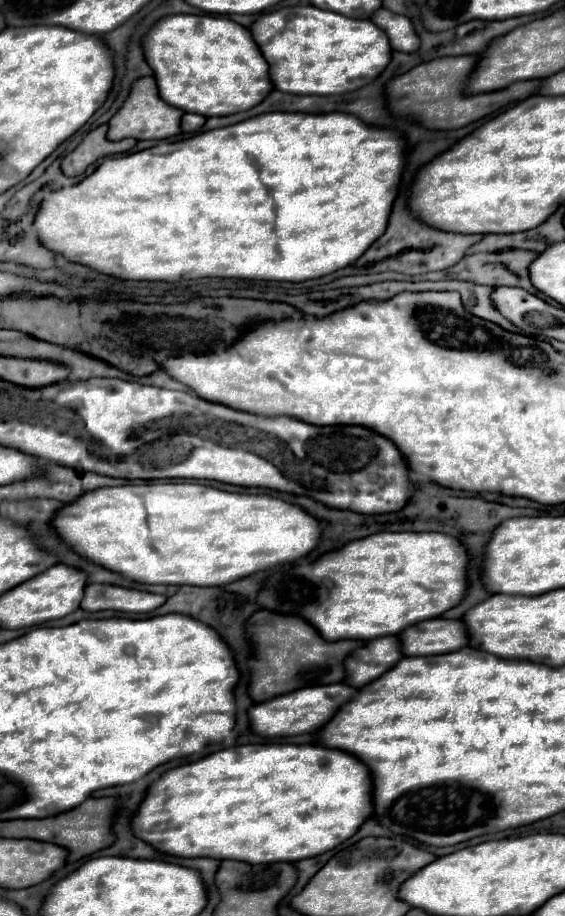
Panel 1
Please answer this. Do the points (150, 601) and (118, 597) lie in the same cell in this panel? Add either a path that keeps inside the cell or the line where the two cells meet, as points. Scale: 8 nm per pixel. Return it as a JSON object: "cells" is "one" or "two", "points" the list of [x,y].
{"cells":"one","points":[[126,605],[121,594]]}

